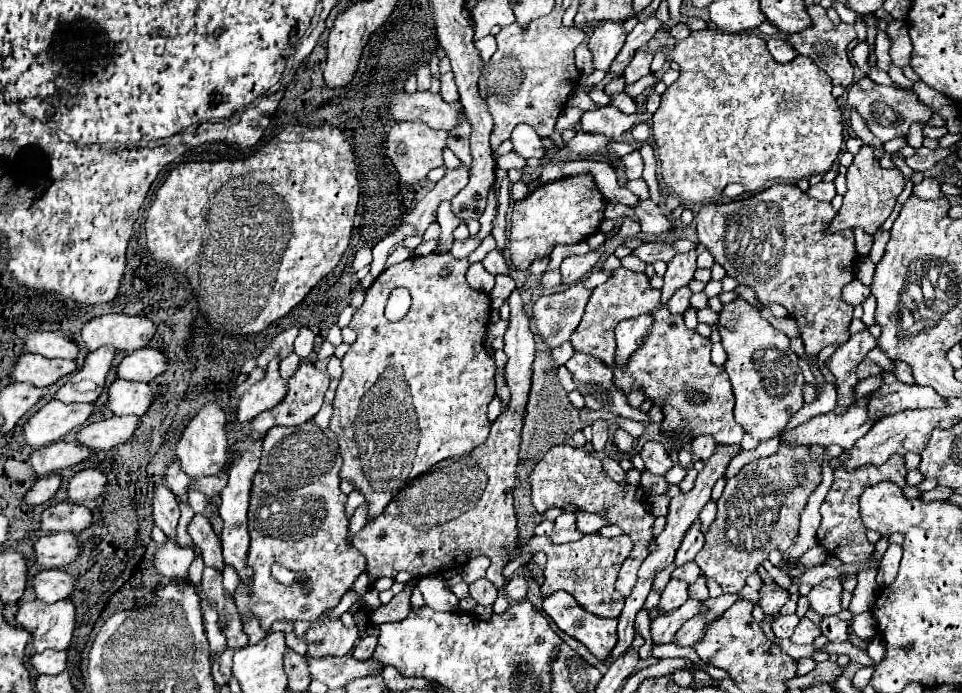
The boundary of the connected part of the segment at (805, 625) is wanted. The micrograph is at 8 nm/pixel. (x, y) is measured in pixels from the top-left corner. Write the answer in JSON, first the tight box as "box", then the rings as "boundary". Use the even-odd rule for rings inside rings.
{"box":[790,618,820,644],"boundary":[[[802,618],[800,624],[796,626],[796,630],[794,630],[794,634],[792,634],[790,640],[792,640],[794,644],[812,644],[812,640],[814,640],[818,634],[820,634],[820,628],[818,628],[812,620]]]}

